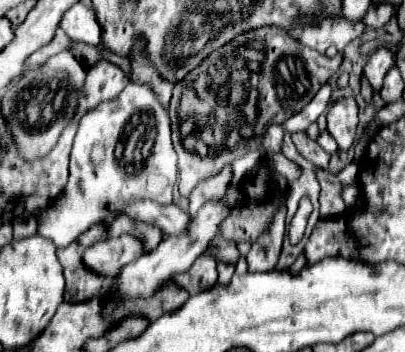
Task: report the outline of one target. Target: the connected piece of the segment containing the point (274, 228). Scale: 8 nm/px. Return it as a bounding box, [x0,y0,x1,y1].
[247,207,285,273]

